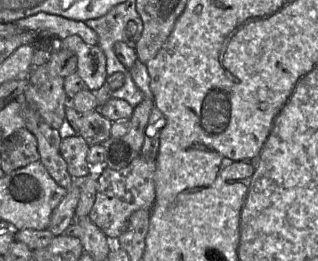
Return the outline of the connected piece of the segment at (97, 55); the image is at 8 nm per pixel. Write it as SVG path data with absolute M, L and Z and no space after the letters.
M78 35L58 39L56 48L72 51L77 57L76 73L81 77L85 88L95 91L106 81L106 56L96 45L88 45Z

